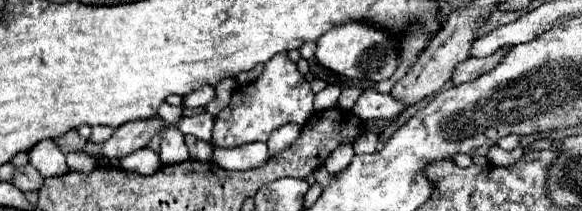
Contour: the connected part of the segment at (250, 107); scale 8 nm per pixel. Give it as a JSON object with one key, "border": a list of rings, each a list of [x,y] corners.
{"border":[[[287,53],[275,55],[251,85],[237,89],[231,97],[231,103],[215,117],[213,143],[219,147],[237,147],[253,141],[267,141],[271,131],[279,129],[285,123],[303,125],[313,113],[313,91],[303,75],[297,71],[297,65],[289,61]]]}

